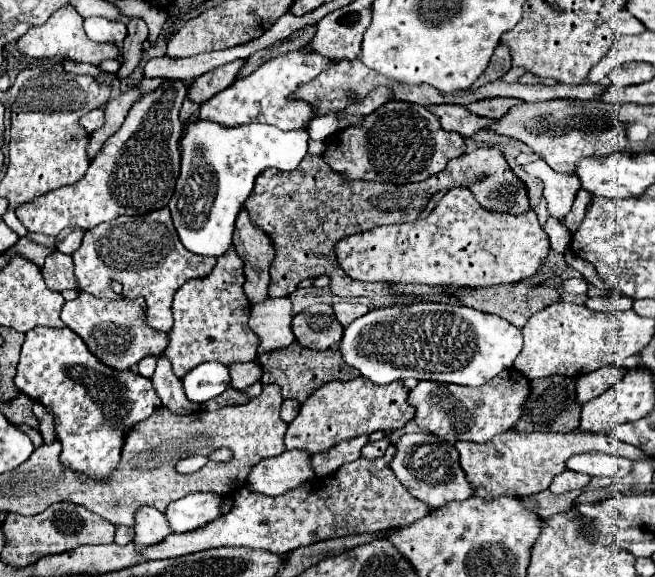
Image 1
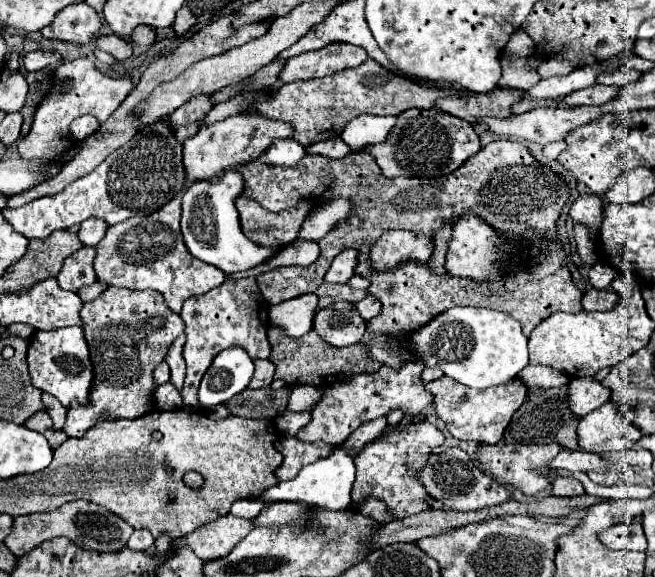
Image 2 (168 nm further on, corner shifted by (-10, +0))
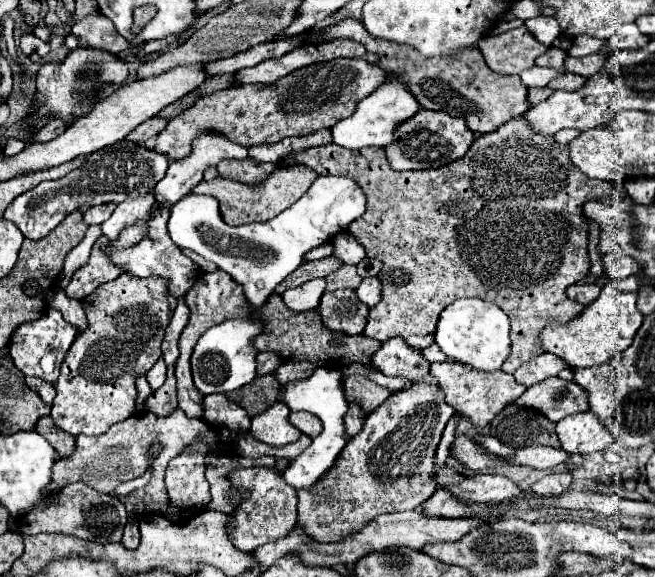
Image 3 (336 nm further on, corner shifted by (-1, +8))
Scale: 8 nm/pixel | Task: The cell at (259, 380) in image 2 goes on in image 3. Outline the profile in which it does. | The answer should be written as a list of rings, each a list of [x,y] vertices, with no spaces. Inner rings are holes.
[[[258,353],[256,361],[258,361],[258,373],[260,375],[274,373],[282,365],[282,359],[278,353]]]

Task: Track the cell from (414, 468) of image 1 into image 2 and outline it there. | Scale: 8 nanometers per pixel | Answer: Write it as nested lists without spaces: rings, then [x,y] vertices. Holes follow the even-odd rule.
[[[445,447],[439,453],[431,453],[427,465],[419,471],[419,479],[427,489],[427,493],[431,493],[431,499],[441,503],[443,509],[473,511],[473,509],[499,505],[511,499],[509,489],[499,481],[495,481],[493,477],[485,475],[481,469],[477,469],[475,463],[469,459],[469,455],[459,447]]]

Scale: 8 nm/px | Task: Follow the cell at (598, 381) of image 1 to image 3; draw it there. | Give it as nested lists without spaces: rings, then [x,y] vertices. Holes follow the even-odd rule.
[[[550,377],[542,383],[528,387],[522,397],[512,401],[512,405],[536,409],[542,415],[546,415],[552,423],[558,423],[568,415],[588,411],[588,397],[586,391],[574,381]]]

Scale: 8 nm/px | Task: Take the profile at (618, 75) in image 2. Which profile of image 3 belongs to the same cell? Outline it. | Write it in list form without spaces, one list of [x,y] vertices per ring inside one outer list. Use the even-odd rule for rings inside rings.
[[[586,55],[586,57],[566,57],[564,59],[564,69],[570,71],[570,73],[576,73],[576,75],[582,75],[582,77],[592,77],[594,73],[598,73],[598,69],[602,67],[606,55]]]

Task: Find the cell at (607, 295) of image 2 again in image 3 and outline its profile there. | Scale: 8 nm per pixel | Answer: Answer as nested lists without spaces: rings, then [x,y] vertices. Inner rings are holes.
[[[574,283],[566,289],[566,295],[572,299],[572,301],[578,301],[582,305],[590,305],[600,293],[600,287],[596,283],[588,285],[588,283]]]

